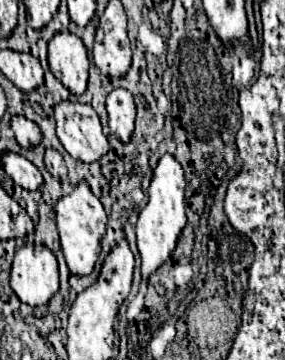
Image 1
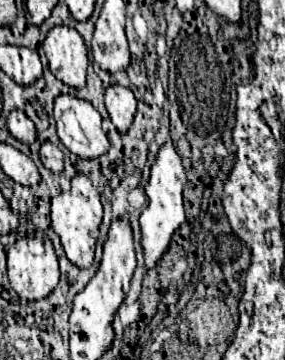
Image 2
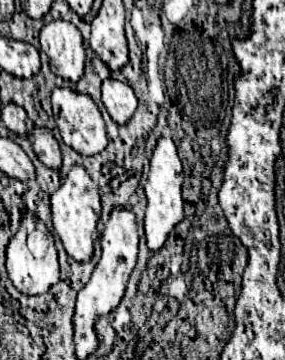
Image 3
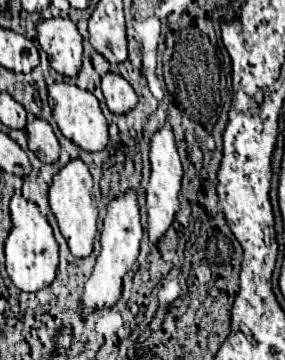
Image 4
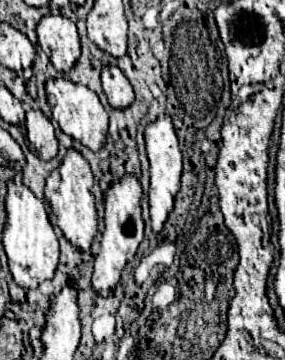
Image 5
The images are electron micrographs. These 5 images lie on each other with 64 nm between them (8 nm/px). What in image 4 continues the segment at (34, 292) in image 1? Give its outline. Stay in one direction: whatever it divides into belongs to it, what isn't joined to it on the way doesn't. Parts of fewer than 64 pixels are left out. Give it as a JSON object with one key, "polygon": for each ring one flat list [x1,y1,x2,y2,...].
{"polygon":[[16,192,10,200,10,214,14,220,14,228,6,240,6,272,14,286,18,286,20,290,38,292,56,278,58,242,52,234,48,220,40,214,38,206,24,200,20,192]]}

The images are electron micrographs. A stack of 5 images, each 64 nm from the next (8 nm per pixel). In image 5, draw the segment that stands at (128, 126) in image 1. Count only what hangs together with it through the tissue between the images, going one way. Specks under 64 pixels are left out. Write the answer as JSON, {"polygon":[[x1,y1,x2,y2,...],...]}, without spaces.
{"polygon":[[106,66,102,70,102,90,108,98,108,104,112,108,128,108,134,102,134,90,128,78,122,74,120,68,116,66]]}

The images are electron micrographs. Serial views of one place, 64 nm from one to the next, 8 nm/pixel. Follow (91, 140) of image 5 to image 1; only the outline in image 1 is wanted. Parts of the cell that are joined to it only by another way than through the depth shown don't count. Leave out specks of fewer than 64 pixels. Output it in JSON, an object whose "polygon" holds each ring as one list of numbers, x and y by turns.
{"polygon":[[60,102,54,108,54,116,58,122,56,136,72,158,92,164,110,150,108,138,102,134,102,124,92,106]]}

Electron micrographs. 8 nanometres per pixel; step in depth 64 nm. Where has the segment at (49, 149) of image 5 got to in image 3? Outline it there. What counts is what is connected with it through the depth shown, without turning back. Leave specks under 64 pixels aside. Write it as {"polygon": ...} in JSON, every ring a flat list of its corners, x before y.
{"polygon":[[34,128,32,132,32,144,34,144,34,152,38,156,38,160,48,166,58,170,62,166,62,152,58,142,54,140,54,136,50,134,50,130,46,128]]}

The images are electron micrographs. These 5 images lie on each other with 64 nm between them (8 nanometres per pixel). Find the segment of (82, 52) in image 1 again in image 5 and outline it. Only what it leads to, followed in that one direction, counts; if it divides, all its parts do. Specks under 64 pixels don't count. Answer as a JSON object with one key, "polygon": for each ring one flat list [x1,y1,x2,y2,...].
{"polygon":[[44,16,38,26,38,44,58,72,70,72,80,58,76,24,64,16]]}

